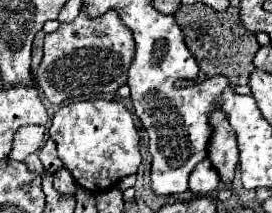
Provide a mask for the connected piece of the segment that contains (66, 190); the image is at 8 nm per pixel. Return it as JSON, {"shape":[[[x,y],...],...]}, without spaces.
{"shape":[[[59,168],[55,174],[53,174],[53,186],[55,186],[55,190],[59,190],[61,194],[75,194],[75,190],[77,190],[77,184],[75,184],[75,180],[73,180],[73,176],[69,174],[69,170],[67,168]]]}

